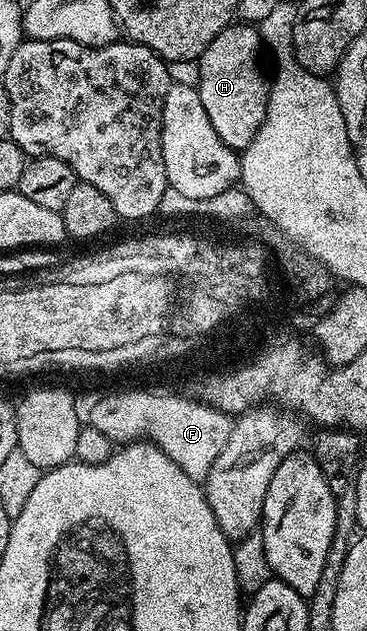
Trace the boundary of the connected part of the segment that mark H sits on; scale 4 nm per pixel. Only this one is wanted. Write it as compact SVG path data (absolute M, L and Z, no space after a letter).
M236 21L222 29L222 33L218 33L218 37L210 41L210 45L206 45L198 60L200 64L198 90L202 97L202 109L206 109L210 125L214 125L214 131L222 137L224 144L233 149L248 149L253 146L258 129L264 124L268 112L270 87L266 79L264 83L263 77L260 76L260 67L256 64L260 59L260 47L262 48L262 40L259 30L243 21Z

